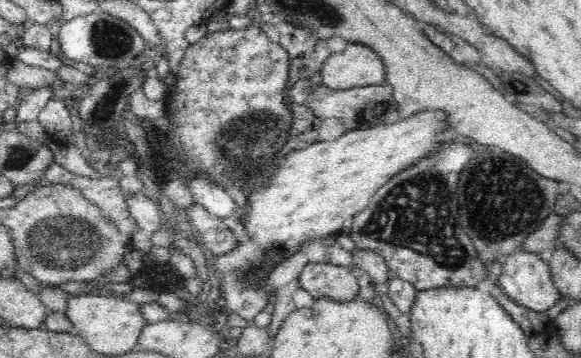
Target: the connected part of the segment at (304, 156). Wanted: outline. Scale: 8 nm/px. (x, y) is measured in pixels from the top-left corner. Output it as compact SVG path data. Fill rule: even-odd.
M426 109L426 111L415 112L413 116L405 118L397 118L391 123L381 123L373 127L349 130L345 132L341 137L333 139L331 141L325 142L315 142L313 145L306 147L305 149L295 150L291 153L288 153L283 159L281 164L281 171L277 170L277 179L272 179L273 183L271 187L268 187L268 190L263 191L252 191L247 196L248 210L241 214L243 216L243 223L245 229L247 229L248 240L244 242L238 241L238 245L235 249L226 254L214 255L213 268L211 271L217 270L221 273L220 275L220 289L223 293L223 298L226 300L226 312L235 312L237 315L241 316L243 319L247 320L250 324L254 324L255 317L258 313L264 311L264 308L268 304L268 294L267 290L263 289L261 284L264 284L265 275L281 261L289 259L305 241L315 240L316 238L327 238L328 236L336 236L340 230L348 224L354 215L361 213L371 201L371 198L375 195L376 191L379 191L385 183L387 183L391 177L401 173L403 169L407 170L407 167L411 167L413 163L417 163L421 157L427 157L431 153L435 153L443 143L445 139L441 139L439 135L443 135L447 129L451 129L451 123L448 122L449 113L437 109Z

